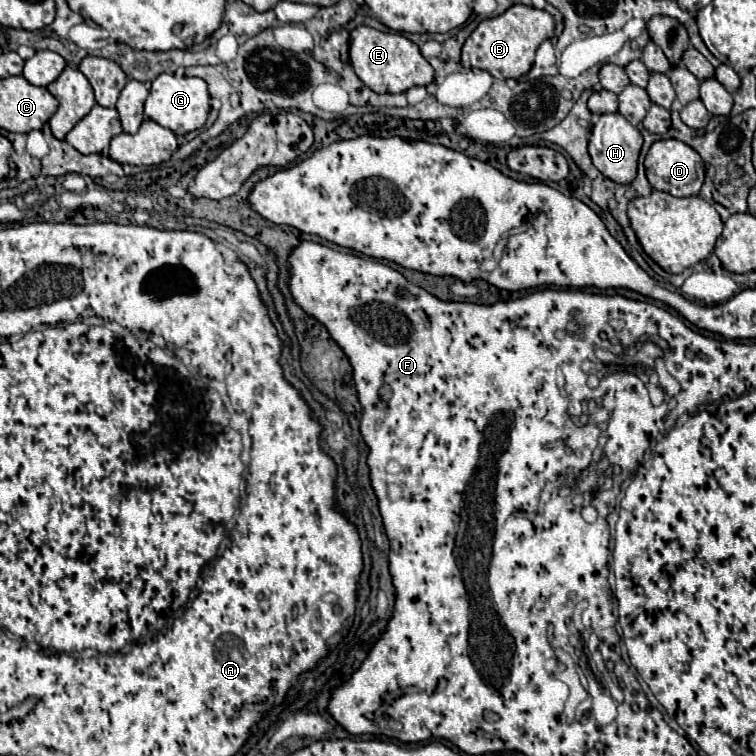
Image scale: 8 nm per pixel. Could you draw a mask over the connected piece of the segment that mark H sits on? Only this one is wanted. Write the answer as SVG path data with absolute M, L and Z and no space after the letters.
M602 114L590 132L590 156L594 166L616 184L630 184L636 178L638 154L642 148L642 134L622 114Z

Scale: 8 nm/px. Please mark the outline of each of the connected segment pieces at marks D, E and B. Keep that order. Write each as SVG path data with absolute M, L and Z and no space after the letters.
M662 138L652 144L650 152L646 154L644 168L652 188L668 192L672 196L694 196L700 192L700 186L704 182L704 162L700 154L688 144L680 140L672 140L672 138Z
M358 26L352 30L349 43L349 61L356 76L378 94L406 92L412 86L428 86L434 80L434 68L420 54L418 46L402 34L380 32L370 26Z
M514 4L496 18L482 20L468 36L462 48L462 66L480 68L490 72L496 80L520 78L528 74L534 64L536 48L554 36L554 18L546 10L538 10L524 4Z

